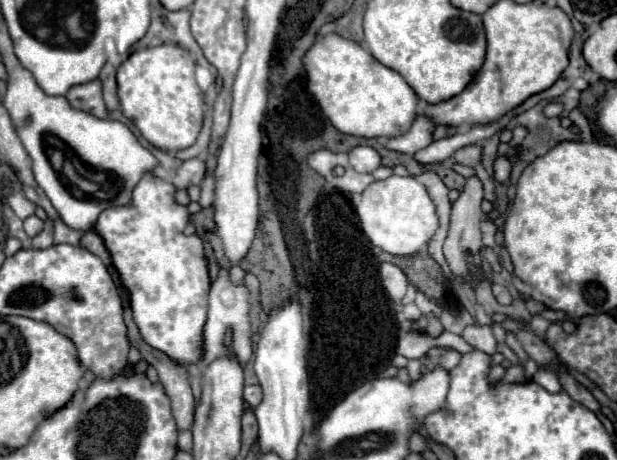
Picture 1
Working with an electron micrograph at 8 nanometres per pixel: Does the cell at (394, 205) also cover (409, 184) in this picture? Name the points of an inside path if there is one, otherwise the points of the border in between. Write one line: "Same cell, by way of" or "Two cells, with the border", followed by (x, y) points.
Same cell, by way of (401, 196)

